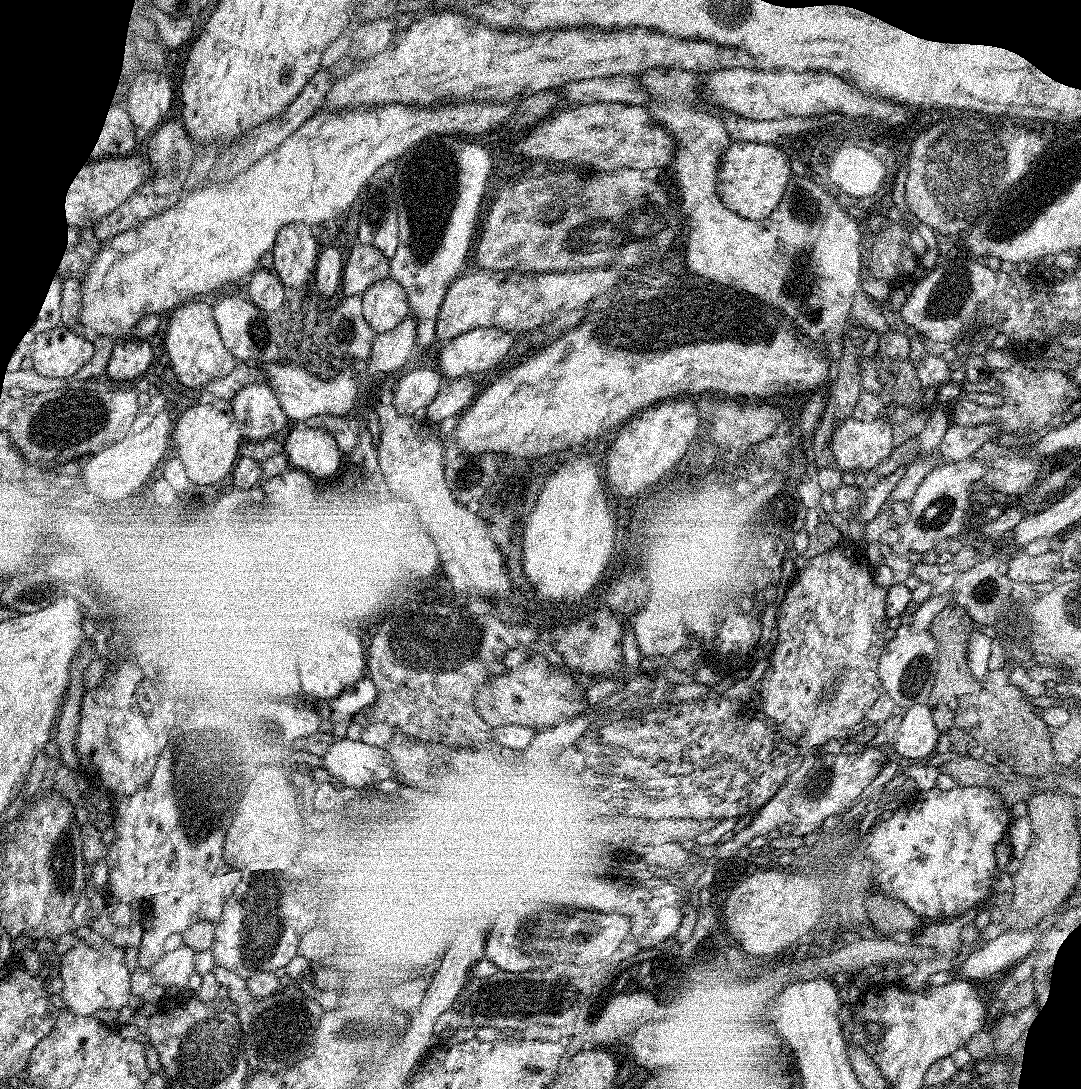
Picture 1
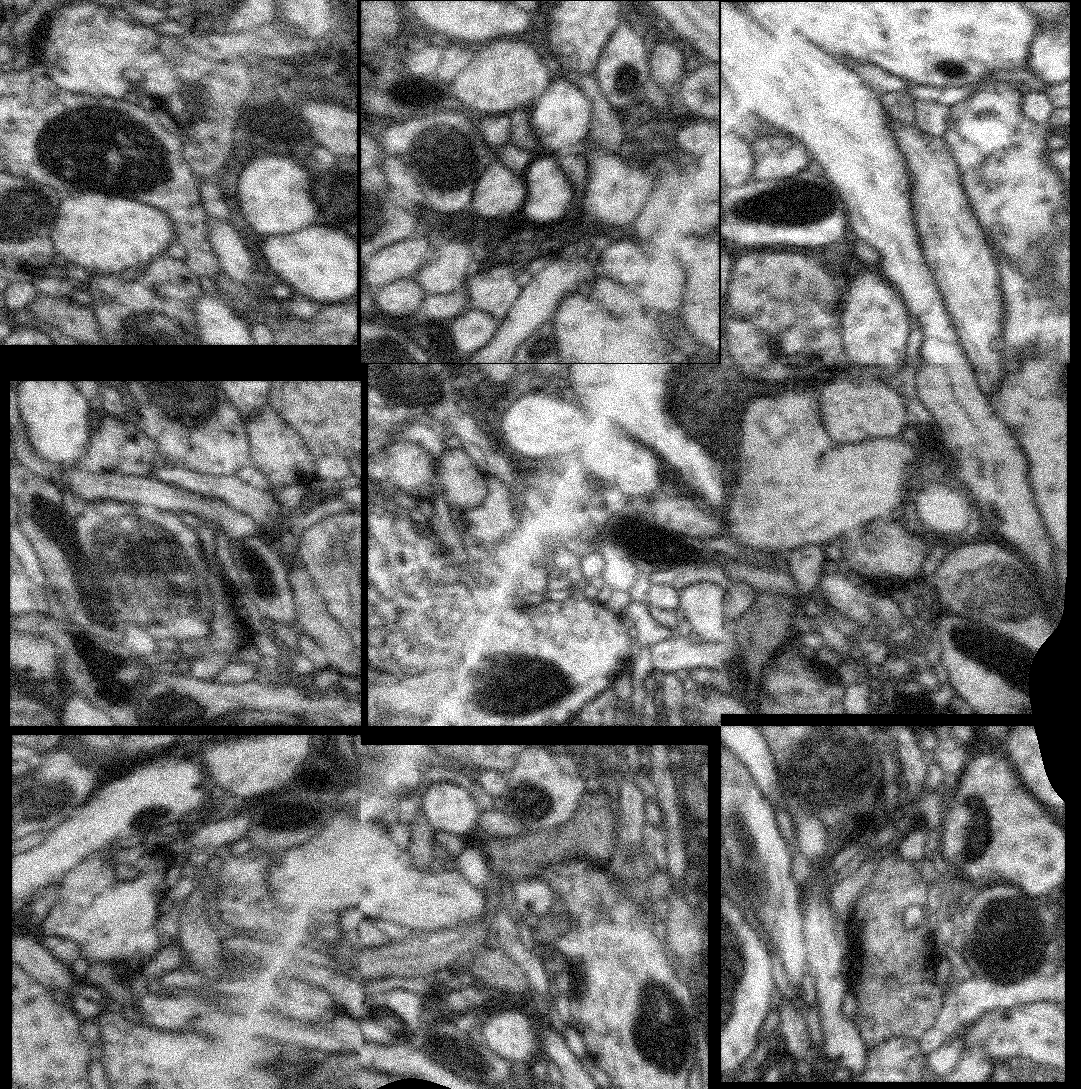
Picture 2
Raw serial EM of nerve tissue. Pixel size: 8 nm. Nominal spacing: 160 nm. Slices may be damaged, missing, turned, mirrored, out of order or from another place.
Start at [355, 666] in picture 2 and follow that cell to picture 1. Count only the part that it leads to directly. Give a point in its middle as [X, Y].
[639, 829]

